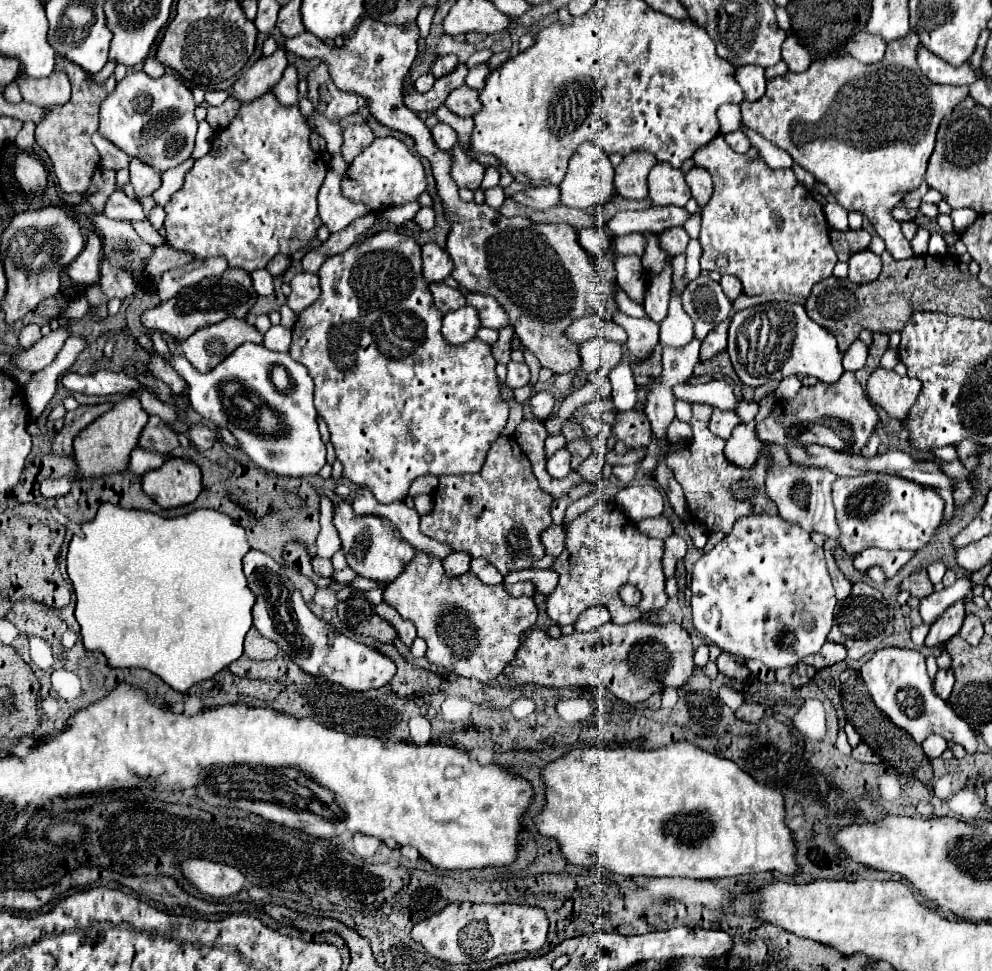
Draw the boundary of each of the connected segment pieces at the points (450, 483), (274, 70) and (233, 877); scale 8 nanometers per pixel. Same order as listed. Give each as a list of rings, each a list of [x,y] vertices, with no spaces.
[[[502,438],[492,444],[480,476],[442,476],[432,496],[434,508],[420,516],[420,532],[432,540],[448,544],[452,552],[466,552],[470,558],[488,560],[502,576],[516,570],[530,570],[536,560],[544,558],[542,532],[552,526],[552,498],[538,486],[528,458],[520,452],[514,438]]]
[[[278,48],[272,56],[262,56],[236,80],[234,96],[240,102],[252,102],[266,92],[272,92],[272,88],[280,82],[286,66],[288,60],[282,48]]]
[[[186,860],[182,864],[184,876],[204,894],[214,898],[228,898],[242,890],[244,876],[232,866],[210,860]]]

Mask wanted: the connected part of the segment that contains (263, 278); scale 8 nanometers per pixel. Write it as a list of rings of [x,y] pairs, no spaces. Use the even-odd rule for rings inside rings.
[[[256,270],[250,274],[252,276],[252,286],[258,296],[270,296],[274,292],[274,278],[270,276],[268,270]]]

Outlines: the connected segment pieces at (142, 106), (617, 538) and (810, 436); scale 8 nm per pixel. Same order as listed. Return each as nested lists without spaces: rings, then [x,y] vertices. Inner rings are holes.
[[[144,72],[128,74],[100,104],[98,134],[130,158],[140,158],[156,172],[182,164],[194,152],[196,118],[194,98],[176,74],[150,78]]]
[[[598,502],[594,508],[572,520],[570,526],[566,526],[566,532],[566,548],[554,564],[554,570],[560,574],[560,584],[548,596],[548,616],[558,626],[574,624],[580,612],[598,604],[604,604],[610,610],[612,622],[616,624],[632,622],[640,618],[642,612],[658,610],[666,604],[666,578],[660,564],[662,540],[642,536],[614,502]],[[622,584],[632,584],[642,592],[644,600],[640,602],[640,608],[636,608],[636,612],[630,612],[628,608],[624,608],[624,604],[620,604],[618,588]],[[560,602],[566,610],[560,610]]]
[[[844,372],[836,384],[802,386],[794,400],[782,400],[774,412],[756,426],[756,436],[764,444],[776,446],[808,446],[820,444],[844,454],[860,454],[874,432],[878,414],[864,396],[862,386],[852,372]]]

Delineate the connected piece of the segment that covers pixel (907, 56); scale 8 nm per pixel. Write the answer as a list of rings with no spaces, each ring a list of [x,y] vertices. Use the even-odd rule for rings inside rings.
[[[910,32],[908,40],[898,40],[896,44],[890,44],[890,46],[886,48],[886,56],[884,56],[880,62],[876,62],[876,64],[860,64],[860,62],[854,60],[852,56],[844,56],[844,60],[832,60],[832,58],[828,56],[826,60],[816,60],[816,62],[812,62],[806,72],[800,72],[800,74],[788,72],[788,74],[784,74],[784,76],[776,76],[774,80],[768,82],[766,94],[764,94],[760,100],[756,100],[756,102],[746,102],[746,100],[744,100],[744,102],[740,104],[742,124],[744,124],[744,126],[756,130],[762,138],[766,138],[766,140],[772,142],[774,146],[786,150],[786,152],[792,156],[792,160],[794,160],[798,166],[802,166],[804,170],[808,170],[818,182],[822,182],[822,184],[830,190],[830,194],[832,194],[848,212],[850,212],[850,210],[856,210],[856,212],[864,214],[864,216],[872,222],[876,234],[886,242],[886,250],[888,250],[894,258],[898,258],[898,260],[902,260],[902,258],[904,258],[904,260],[906,260],[906,258],[912,258],[914,252],[912,252],[910,242],[908,242],[908,240],[904,238],[904,234],[900,232],[900,222],[896,222],[896,220],[890,216],[890,210],[892,210],[908,192],[912,192],[912,190],[916,190],[916,188],[920,186],[920,182],[924,180],[924,172],[926,172],[928,158],[930,158],[932,148],[934,148],[934,142],[936,142],[936,130],[938,130],[940,120],[942,120],[944,116],[948,116],[948,112],[952,112],[952,108],[954,108],[960,100],[964,100],[964,98],[968,96],[968,86],[938,86],[938,84],[932,84],[932,82],[920,72],[920,68],[918,68],[918,64],[916,64],[916,48],[918,48],[918,46],[920,46],[918,36],[916,36],[914,32]]]

